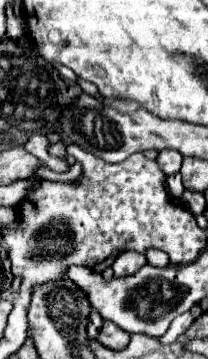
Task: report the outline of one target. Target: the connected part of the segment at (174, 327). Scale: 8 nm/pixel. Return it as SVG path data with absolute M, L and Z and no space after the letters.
M186 312L186 314L182 314L180 318L176 318L172 324L170 324L170 328L168 328L168 332L160 338L162 342L174 342L180 334L184 334L186 330L188 330L188 326L192 324L192 314L190 312Z

